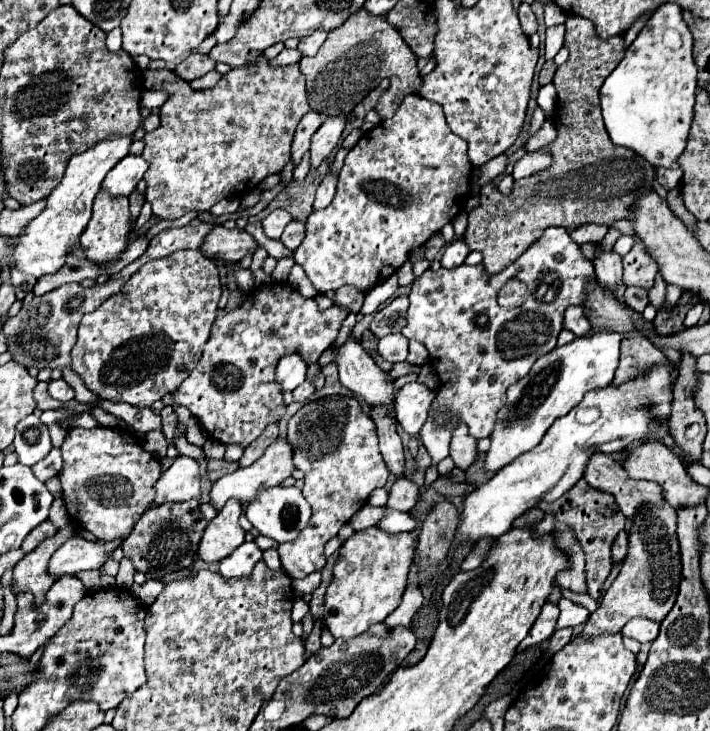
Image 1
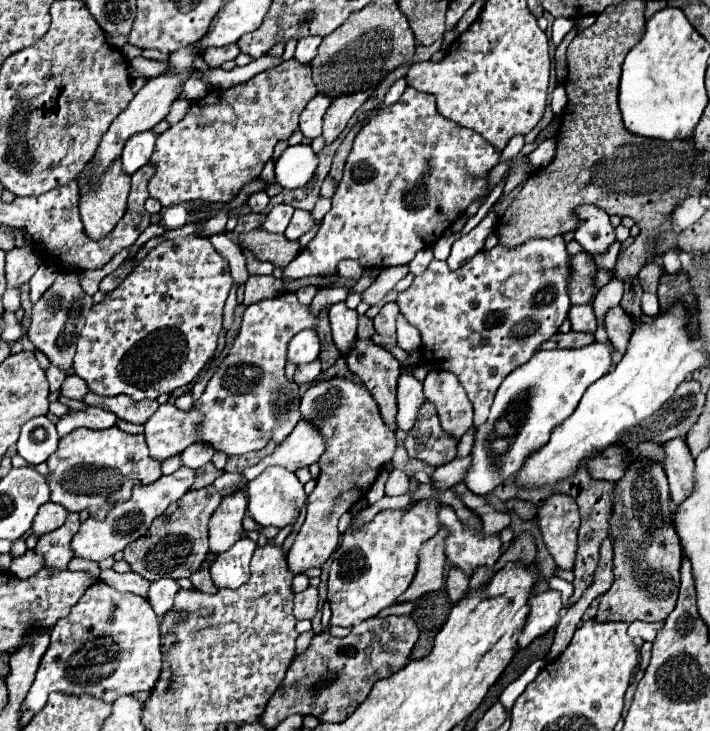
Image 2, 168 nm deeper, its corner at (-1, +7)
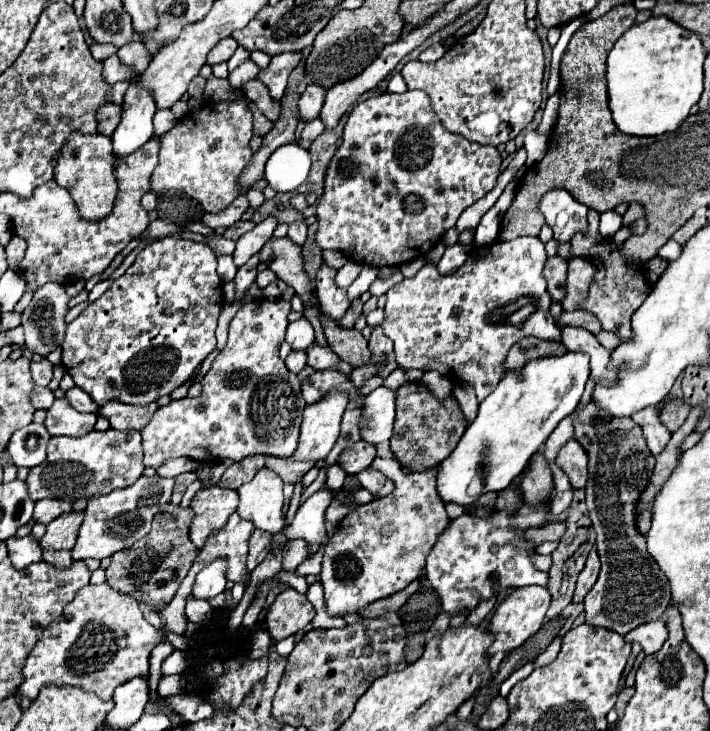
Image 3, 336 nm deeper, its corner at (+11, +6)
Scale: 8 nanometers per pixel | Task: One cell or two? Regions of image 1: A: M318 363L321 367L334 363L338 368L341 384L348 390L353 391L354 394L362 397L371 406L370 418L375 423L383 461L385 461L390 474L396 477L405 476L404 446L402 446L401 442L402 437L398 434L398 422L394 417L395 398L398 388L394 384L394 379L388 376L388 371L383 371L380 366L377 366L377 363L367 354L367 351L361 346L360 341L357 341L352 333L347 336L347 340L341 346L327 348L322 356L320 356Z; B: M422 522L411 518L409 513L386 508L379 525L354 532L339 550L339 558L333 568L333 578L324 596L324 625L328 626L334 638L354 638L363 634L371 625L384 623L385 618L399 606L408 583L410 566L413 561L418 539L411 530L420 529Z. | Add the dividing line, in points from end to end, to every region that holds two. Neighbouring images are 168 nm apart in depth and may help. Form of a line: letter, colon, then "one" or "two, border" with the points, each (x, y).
A: two, border (371, 407), (373, 405), (383, 405), (393, 417)
B: two, border (379, 525), (389, 532), (403, 530), (410, 532)

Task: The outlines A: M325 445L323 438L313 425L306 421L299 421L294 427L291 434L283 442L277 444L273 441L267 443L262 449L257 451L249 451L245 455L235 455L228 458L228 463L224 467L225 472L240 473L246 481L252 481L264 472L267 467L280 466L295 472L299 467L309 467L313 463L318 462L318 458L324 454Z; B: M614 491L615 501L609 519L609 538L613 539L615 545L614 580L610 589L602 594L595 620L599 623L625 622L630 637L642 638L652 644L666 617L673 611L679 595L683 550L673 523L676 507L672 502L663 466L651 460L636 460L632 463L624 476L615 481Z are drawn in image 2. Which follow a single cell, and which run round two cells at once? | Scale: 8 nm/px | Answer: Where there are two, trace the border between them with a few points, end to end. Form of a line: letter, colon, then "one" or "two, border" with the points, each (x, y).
A: two, border (277, 444), (271, 453), (263, 456), (240, 473)
B: two, border (662, 622), (635, 619), (628, 624)

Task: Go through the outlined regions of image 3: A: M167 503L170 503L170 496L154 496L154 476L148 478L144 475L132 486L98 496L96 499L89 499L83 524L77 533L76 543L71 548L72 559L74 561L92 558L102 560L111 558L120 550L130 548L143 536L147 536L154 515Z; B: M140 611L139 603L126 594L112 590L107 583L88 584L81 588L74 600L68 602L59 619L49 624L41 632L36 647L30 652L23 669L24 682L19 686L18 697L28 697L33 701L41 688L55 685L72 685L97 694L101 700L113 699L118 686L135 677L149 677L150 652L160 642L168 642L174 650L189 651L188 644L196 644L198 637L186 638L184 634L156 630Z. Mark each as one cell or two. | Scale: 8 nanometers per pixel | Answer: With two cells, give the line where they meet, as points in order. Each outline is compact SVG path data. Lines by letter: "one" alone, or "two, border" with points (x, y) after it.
A: one
B: one

